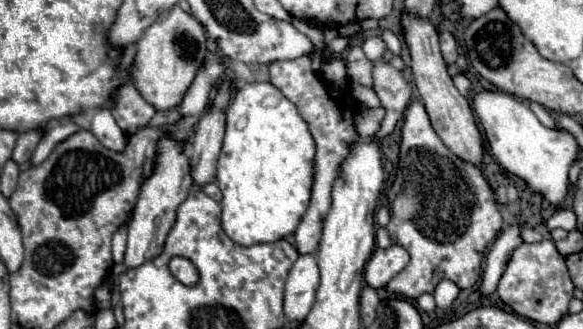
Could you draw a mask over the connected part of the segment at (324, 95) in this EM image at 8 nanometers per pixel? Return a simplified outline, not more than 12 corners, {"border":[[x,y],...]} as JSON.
{"border":[[311,58],[269,64],[317,144],[311,204],[295,230],[315,254],[331,188],[359,138],[349,90],[331,88]]}

